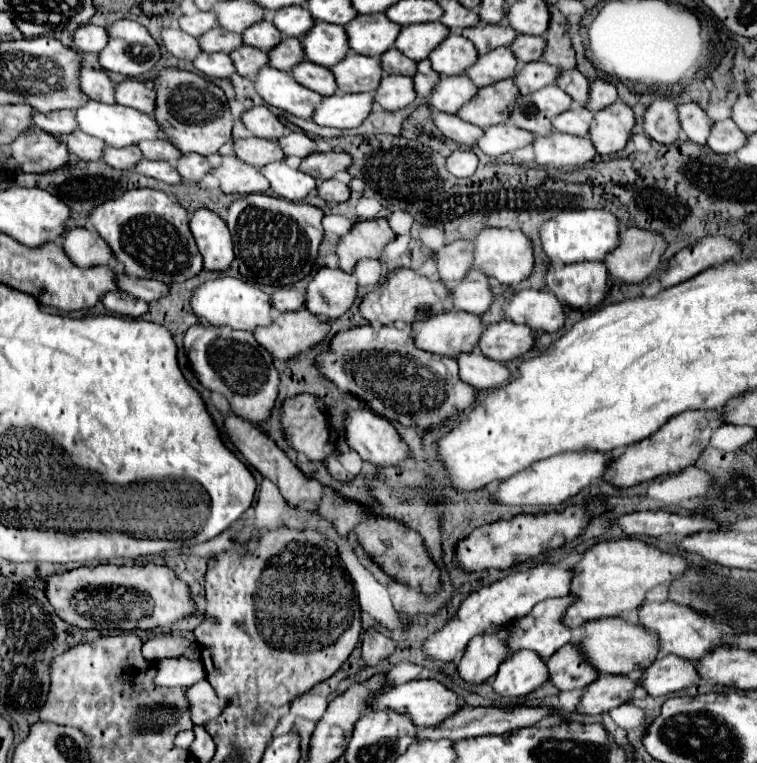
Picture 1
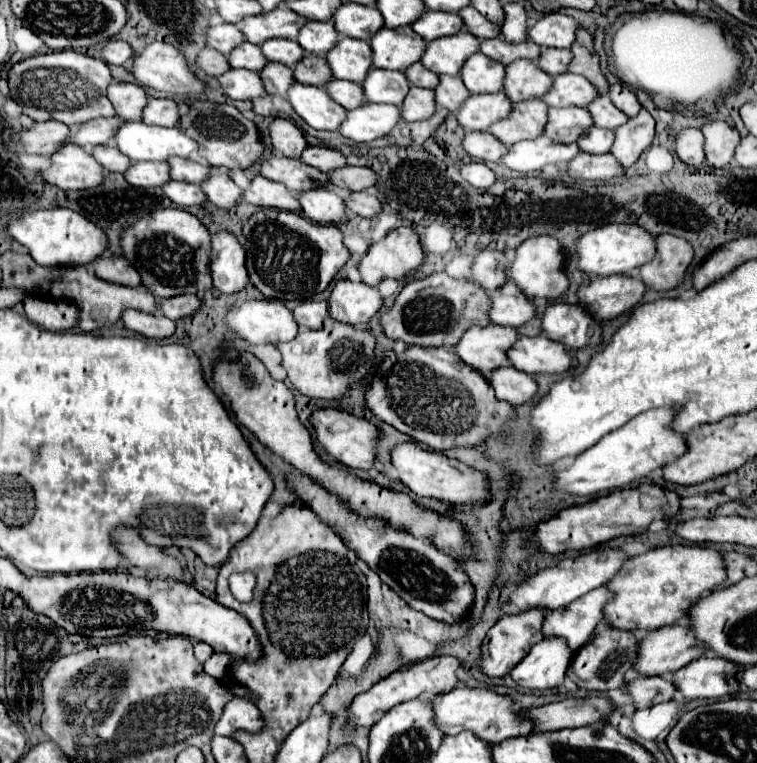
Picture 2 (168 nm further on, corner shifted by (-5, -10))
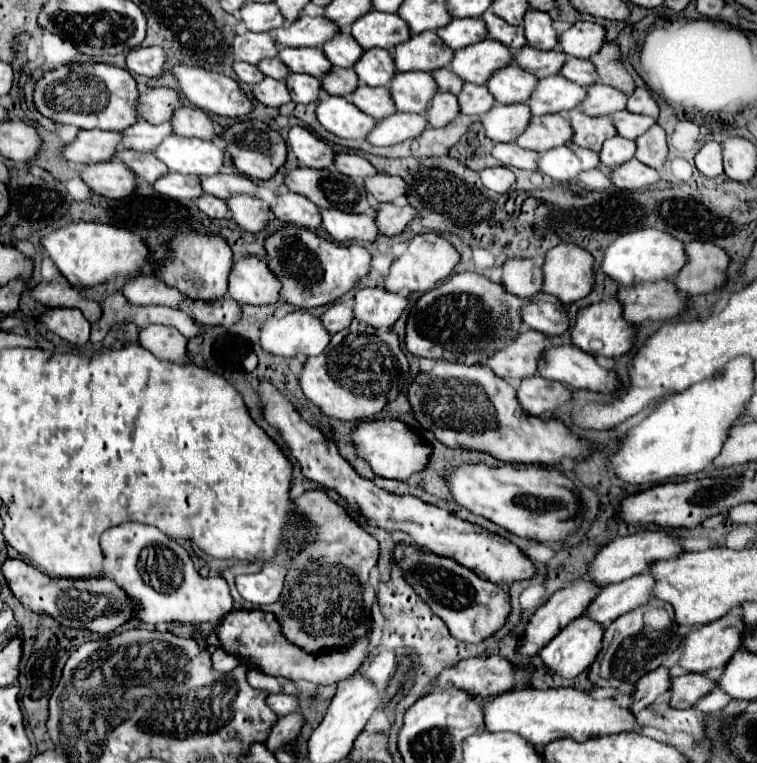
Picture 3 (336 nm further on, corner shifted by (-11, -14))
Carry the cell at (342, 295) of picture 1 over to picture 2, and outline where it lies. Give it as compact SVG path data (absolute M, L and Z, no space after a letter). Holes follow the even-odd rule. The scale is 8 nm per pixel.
M339 280L329 296L329 316L353 326L367 326L381 306L383 296L377 288L351 280Z

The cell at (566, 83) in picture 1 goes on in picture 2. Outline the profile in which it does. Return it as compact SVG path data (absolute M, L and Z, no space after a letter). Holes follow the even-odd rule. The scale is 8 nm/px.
M599 96L595 98L587 110L591 112L593 120L595 120L595 126L599 128L617 128L621 124L625 124L629 120L627 114L623 114L617 106L613 106L613 102L609 100L609 96Z

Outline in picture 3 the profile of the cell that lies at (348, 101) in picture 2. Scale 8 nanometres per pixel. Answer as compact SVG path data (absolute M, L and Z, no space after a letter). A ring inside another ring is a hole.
M359 84L349 96L349 100L361 112L373 116L375 120L387 118L391 112L395 112L395 108L391 106L391 96L387 94L387 88L371 88L371 86Z

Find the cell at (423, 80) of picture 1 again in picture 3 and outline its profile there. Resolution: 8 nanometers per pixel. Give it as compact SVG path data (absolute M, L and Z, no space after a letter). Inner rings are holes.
M469 82L463 84L461 92L457 94L457 100L459 100L459 112L469 114L469 116L485 114L495 102L495 98L491 98L485 86L477 86Z

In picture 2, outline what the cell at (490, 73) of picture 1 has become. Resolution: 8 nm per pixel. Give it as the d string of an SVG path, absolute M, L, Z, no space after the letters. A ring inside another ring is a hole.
M515 60L507 66L505 94L513 98L513 102L541 98L549 86L553 86L553 78L545 74L533 60Z

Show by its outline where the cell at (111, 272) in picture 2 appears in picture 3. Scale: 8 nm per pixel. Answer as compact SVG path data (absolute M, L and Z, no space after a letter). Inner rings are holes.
M133 276L123 286L123 296L129 302L135 302L139 306L149 304L163 304L163 306L175 306L179 308L179 302L185 300L179 290L165 286L155 276Z

